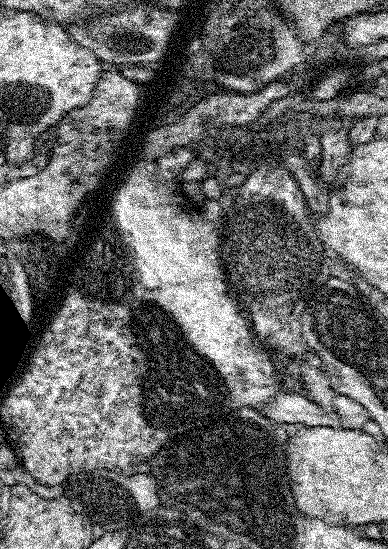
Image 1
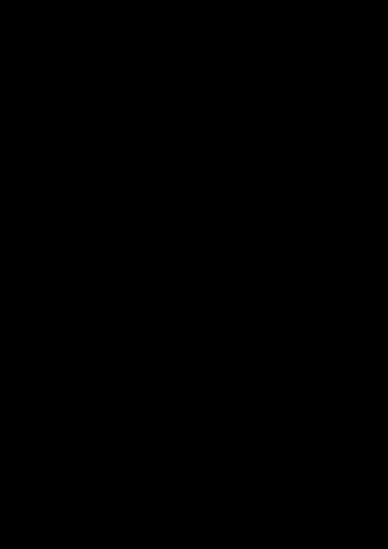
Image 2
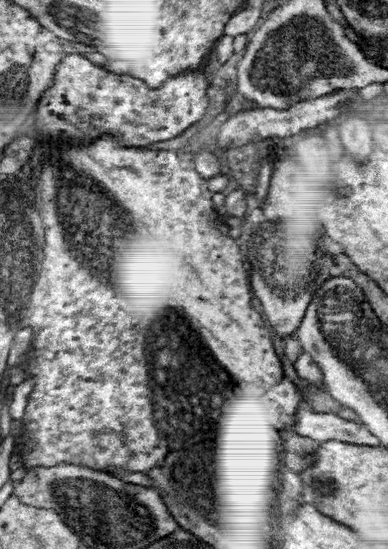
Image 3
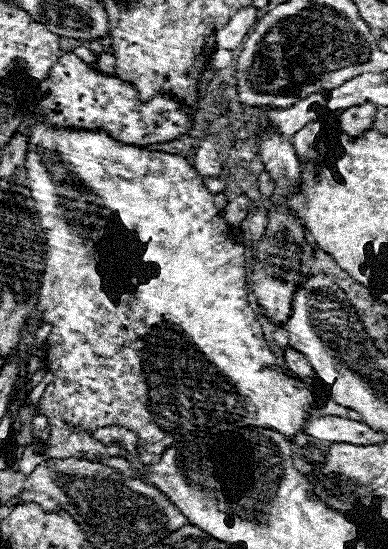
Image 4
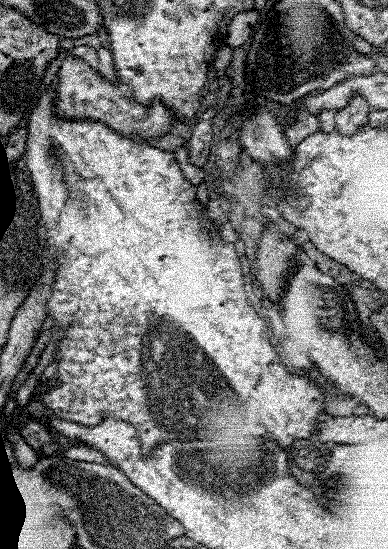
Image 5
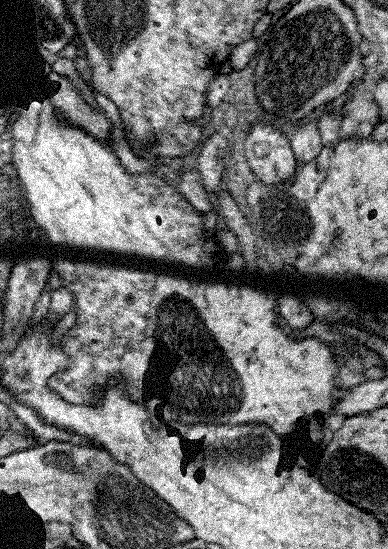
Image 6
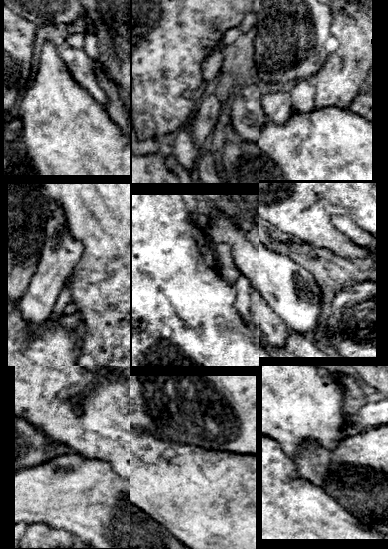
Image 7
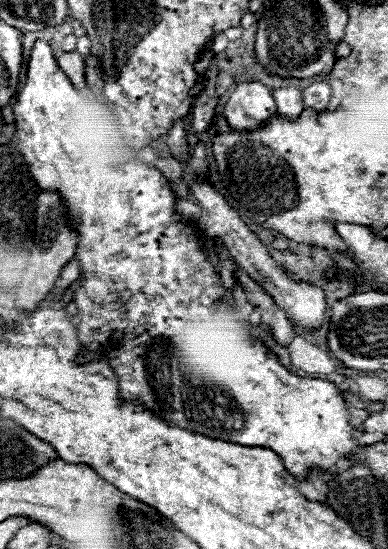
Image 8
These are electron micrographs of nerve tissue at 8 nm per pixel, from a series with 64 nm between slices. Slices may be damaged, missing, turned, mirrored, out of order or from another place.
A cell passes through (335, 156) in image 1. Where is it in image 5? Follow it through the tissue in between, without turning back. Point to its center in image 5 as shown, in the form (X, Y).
(347, 120)

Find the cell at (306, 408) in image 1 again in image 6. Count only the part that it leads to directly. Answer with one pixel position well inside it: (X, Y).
(369, 395)

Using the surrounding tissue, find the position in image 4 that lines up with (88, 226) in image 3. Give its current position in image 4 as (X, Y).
(88, 231)

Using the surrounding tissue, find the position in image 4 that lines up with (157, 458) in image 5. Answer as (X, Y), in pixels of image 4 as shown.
(161, 458)

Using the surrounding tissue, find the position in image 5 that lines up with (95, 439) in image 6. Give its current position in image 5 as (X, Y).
(87, 451)

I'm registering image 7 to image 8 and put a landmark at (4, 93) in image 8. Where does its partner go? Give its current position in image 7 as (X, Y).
(8, 85)

